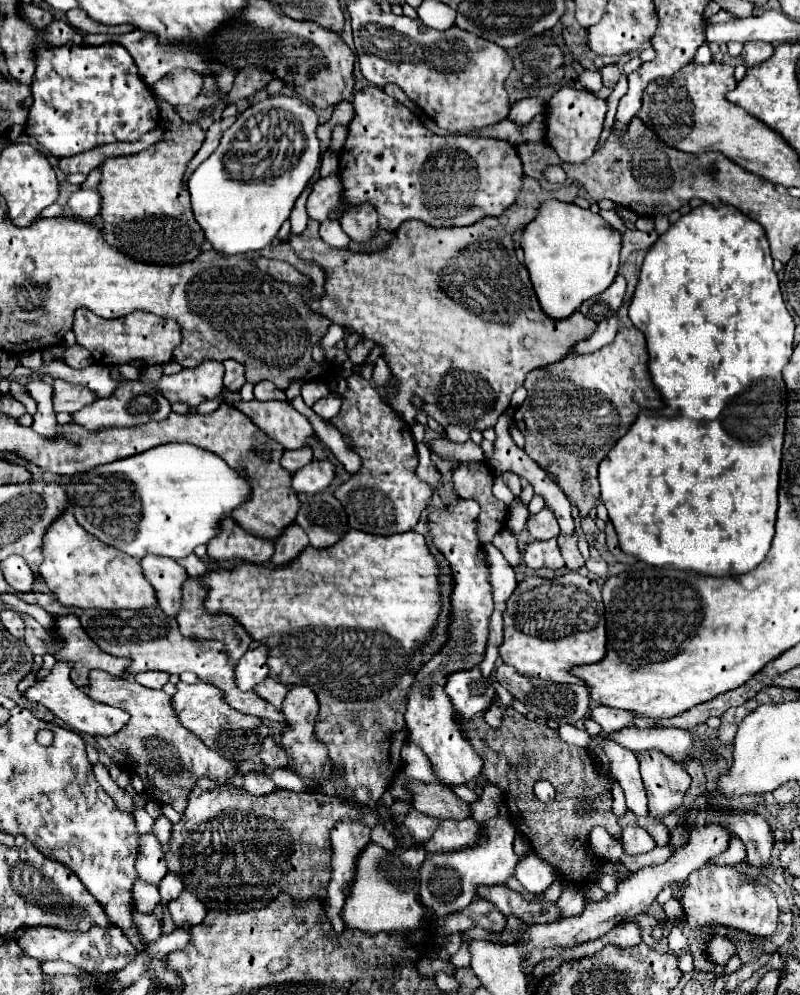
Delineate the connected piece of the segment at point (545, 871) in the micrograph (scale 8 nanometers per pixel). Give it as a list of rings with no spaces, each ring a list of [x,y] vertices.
[[[530,852],[516,866],[514,878],[518,878],[518,882],[522,882],[522,886],[528,892],[540,894],[540,892],[544,892],[558,878],[558,874],[556,874],[556,868],[548,866],[544,860],[540,860],[540,856],[536,856],[534,852]]]

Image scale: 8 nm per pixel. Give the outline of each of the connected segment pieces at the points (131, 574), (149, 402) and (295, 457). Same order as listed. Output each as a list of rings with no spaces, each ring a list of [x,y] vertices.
[[[64,510],[48,526],[42,540],[44,562],[40,564],[38,574],[44,578],[56,600],[64,606],[140,610],[158,604],[154,588],[142,574],[140,562],[132,560],[132,556],[124,556],[124,552],[116,548],[108,548],[108,544],[100,544],[94,536],[88,536],[88,532],[76,524],[72,510]]]
[[[130,382],[130,384],[122,384],[118,392],[114,392],[108,398],[100,398],[92,404],[88,404],[86,408],[82,408],[80,412],[76,412],[72,416],[72,422],[78,426],[84,426],[88,432],[100,432],[104,428],[132,428],[132,426],[140,426],[152,420],[164,420],[170,414],[170,402],[156,392],[154,388],[150,388],[146,382]]]
[[[304,446],[298,450],[286,450],[282,456],[282,466],[288,472],[298,472],[300,468],[304,468],[306,464],[310,464],[312,458],[312,446]]]

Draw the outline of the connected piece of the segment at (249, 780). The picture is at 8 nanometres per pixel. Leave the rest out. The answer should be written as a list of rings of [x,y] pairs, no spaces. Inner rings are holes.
[[[248,772],[244,776],[244,788],[250,792],[250,794],[270,794],[276,790],[276,784],[272,782],[270,776],[262,774],[262,772]]]

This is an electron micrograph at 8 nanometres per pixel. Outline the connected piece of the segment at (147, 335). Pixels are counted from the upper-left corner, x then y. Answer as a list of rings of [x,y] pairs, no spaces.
[[[78,308],[74,316],[74,334],[76,342],[90,350],[92,358],[100,366],[118,366],[118,364],[164,364],[172,358],[174,348],[180,344],[180,326],[174,320],[160,320],[148,312],[132,312],[124,318],[106,320],[90,312],[88,308]]]

